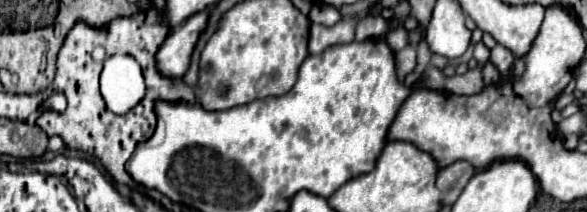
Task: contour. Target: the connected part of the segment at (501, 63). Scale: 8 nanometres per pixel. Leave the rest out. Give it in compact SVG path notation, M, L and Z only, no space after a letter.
M497 44L490 53L490 61L499 69L501 73L500 81L510 79L510 69L514 63L514 55L504 46Z

